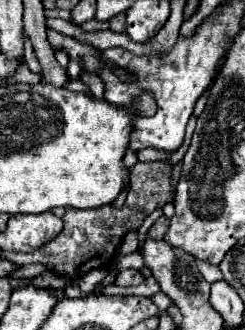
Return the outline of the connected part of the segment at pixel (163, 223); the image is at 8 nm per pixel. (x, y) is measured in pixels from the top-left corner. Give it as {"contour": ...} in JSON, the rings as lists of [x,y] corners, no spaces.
{"contour":[[[160,217],[160,219],[152,225],[152,229],[148,231],[148,237],[150,237],[150,239],[164,239],[168,225],[170,225],[170,221],[168,221],[166,217]]]}

